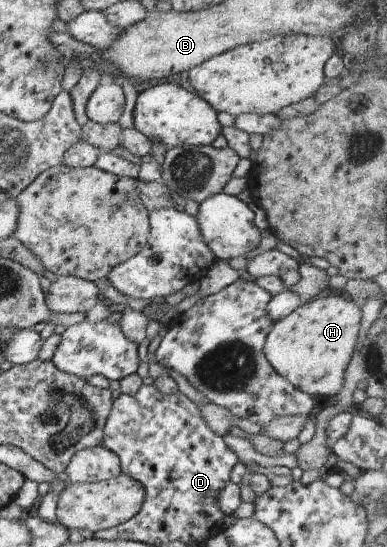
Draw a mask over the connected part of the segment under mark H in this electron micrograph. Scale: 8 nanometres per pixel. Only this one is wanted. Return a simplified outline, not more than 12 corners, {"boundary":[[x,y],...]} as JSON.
{"boundary":[[340,296],[277,320],[263,353],[314,398],[334,396],[361,309]]}

